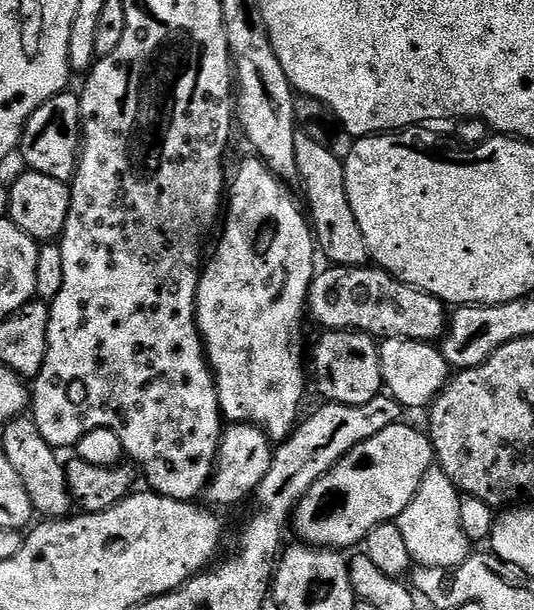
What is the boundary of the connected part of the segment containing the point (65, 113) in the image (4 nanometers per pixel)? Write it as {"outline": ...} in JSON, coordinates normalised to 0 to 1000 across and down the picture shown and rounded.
{"outline":[[[142,152],[105,154],[88,164],[51,197],[39,220],[36,259],[49,266],[66,285],[96,289],[96,295],[135,300],[144,280],[144,262],[152,257],[155,228],[152,225],[152,164]]]}

